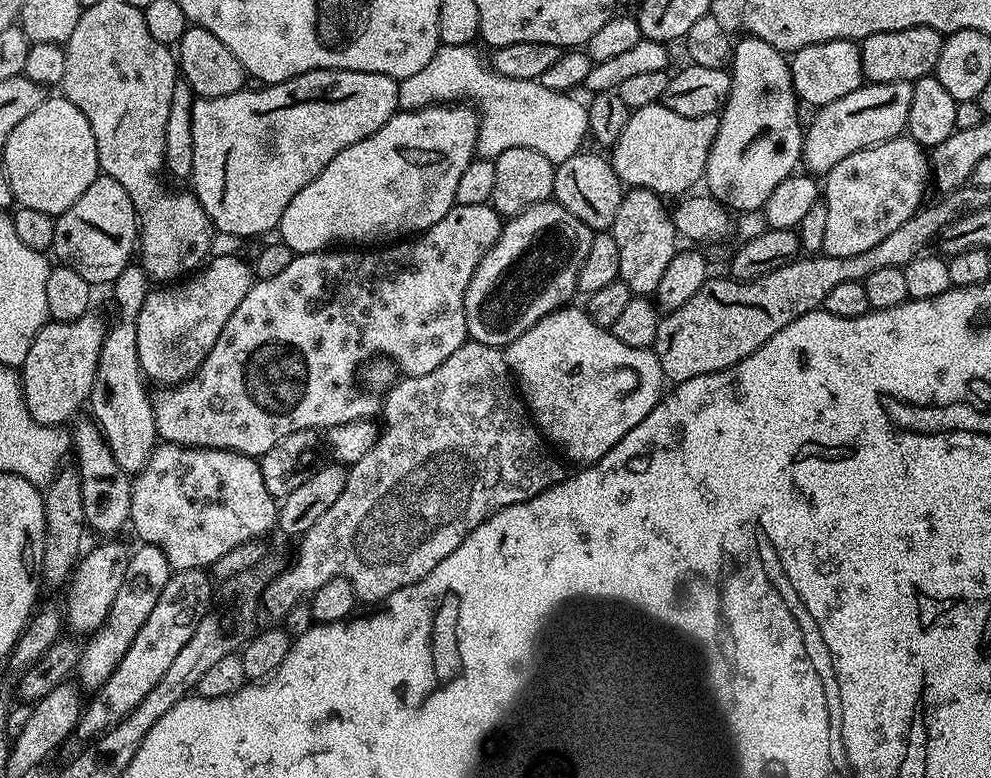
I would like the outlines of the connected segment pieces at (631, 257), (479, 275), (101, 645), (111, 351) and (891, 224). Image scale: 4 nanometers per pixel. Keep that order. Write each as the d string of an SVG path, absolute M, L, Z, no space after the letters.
M628 188L624 193L622 206L618 206L618 218L614 218L610 229L614 242L618 242L618 266L620 279L626 282L633 296L651 297L658 290L658 282L662 282L662 274L666 274L666 266L678 251L678 235L669 209L664 209L665 201L655 192L645 188Z
M555 202L535 204L511 217L501 227L500 236L492 249L482 258L482 262L478 262L478 270L474 270L470 286L466 286L464 313L469 337L486 346L504 350L514 342L514 338L522 338L530 326L551 312L571 305L572 295L578 292L578 274L582 270L582 262L586 262L586 253L590 250L593 235L591 228L578 222L570 210Z
M141 543L139 547L137 552L133 551L128 557L122 587L114 598L114 606L110 606L106 622L99 631L91 635L89 640L92 641L88 645L86 643L83 645L80 661L76 663L74 669L75 679L81 689L99 690L108 681L110 674L114 674L126 650L130 650L130 642L138 638L138 630L142 630L146 618L150 618L159 596L162 595L162 590L166 590L166 582L170 582L173 570L170 562L166 562L166 554L162 554L162 550L153 544Z
M132 262L110 285L112 300L116 303L116 317L107 325L102 354L98 358L96 381L90 397L91 419L100 428L109 444L114 460L127 474L138 474L152 457L158 443L154 422L153 399L148 396L146 377L138 358L138 326L136 319L150 291L148 275L139 263Z
M901 134L881 144L875 144L869 148L858 150L838 166L834 166L826 174L822 184L822 202L828 208L826 218L826 238L822 249L823 255L846 258L850 254L862 254L862 250L870 250L886 238L886 234L894 234L906 218L910 218L916 212L921 211L924 200L924 191L930 188L930 156L927 151L907 134Z

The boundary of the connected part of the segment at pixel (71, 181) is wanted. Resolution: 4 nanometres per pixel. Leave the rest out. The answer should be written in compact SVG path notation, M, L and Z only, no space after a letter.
M62 94L49 95L38 110L22 118L22 122L14 126L10 138L6 138L2 152L15 203L21 208L42 210L42 214L53 218L70 210L90 187L90 182L101 175L94 130L90 130L86 114Z

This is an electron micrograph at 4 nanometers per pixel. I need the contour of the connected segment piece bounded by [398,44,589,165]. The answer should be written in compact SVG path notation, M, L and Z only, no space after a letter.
M441 44L434 58L418 74L410 74L410 78L398 83L398 102L405 112L428 108L431 104L471 102L480 114L477 157L495 158L507 148L525 148L546 154L555 165L575 156L585 147L584 140L589 139L588 105L574 97L567 92L546 90L539 80L519 80L498 74L472 44Z

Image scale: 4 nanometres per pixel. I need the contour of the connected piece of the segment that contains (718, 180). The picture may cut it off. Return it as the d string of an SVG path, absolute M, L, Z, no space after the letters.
M745 35L743 39L737 39L732 49L730 98L724 104L724 111L719 113L718 134L714 138L714 146L710 146L703 178L703 183L708 184L707 191L714 199L740 214L760 212L777 186L797 171L804 154L805 133L802 122L800 126L800 116L796 113L798 97L792 85L789 57L774 50L770 42L762 42L757 36Z

